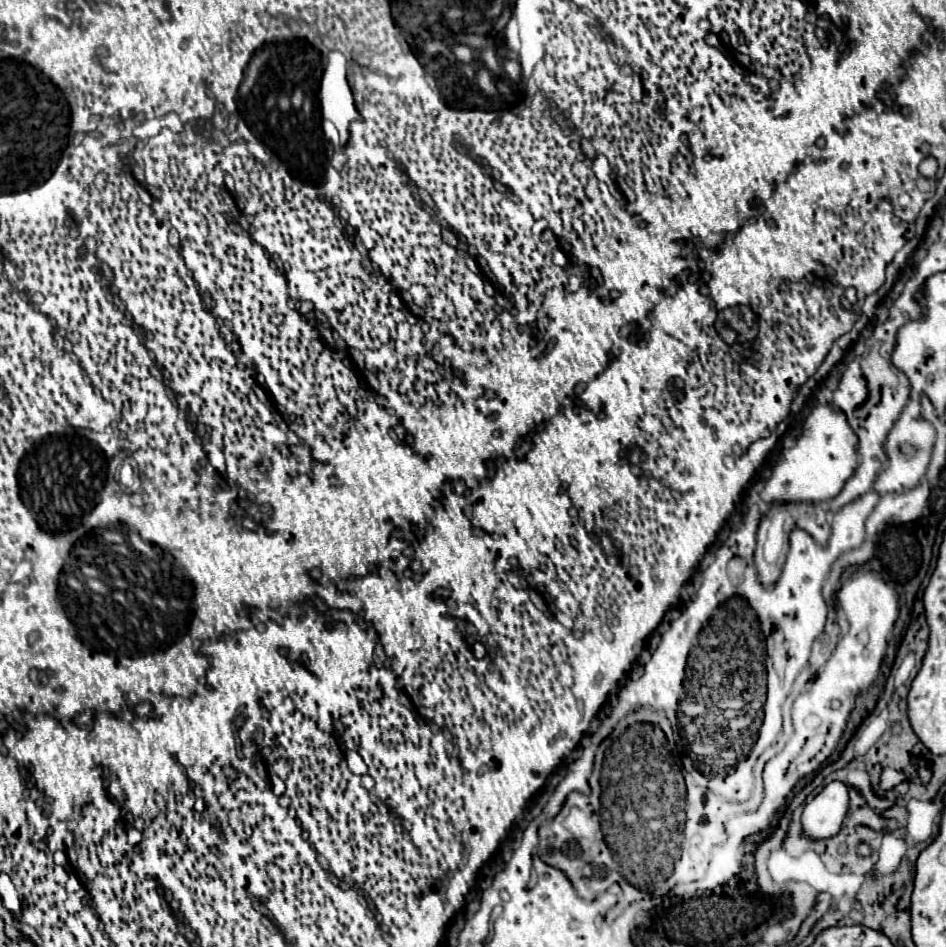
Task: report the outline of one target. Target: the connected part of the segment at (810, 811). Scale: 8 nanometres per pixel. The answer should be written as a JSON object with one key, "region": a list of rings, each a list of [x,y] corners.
{"region":[[[831,781],[809,801],[801,813],[803,833],[809,839],[831,839],[841,831],[841,823],[849,811],[847,785]]]}

